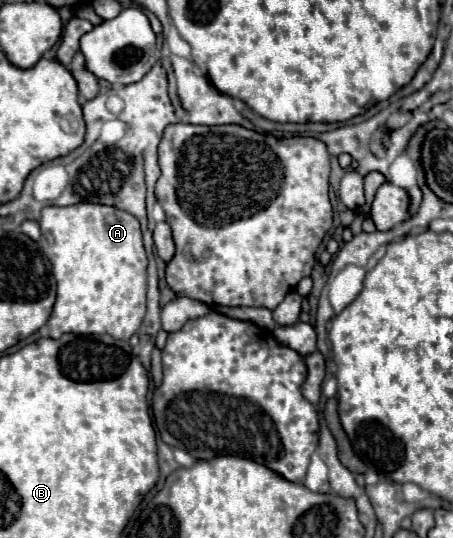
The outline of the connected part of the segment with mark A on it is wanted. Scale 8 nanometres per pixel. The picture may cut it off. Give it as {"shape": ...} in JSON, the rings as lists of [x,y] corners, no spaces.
{"shape":[[[82,202],[82,204],[76,204],[76,206],[46,206],[42,210],[42,218],[40,218],[40,230],[42,230],[42,238],[40,238],[40,248],[42,252],[48,256],[50,264],[52,264],[52,274],[56,278],[56,304],[54,304],[54,310],[52,310],[52,316],[48,318],[48,328],[50,328],[50,338],[60,338],[62,334],[66,332],[72,332],[72,334],[110,334],[118,340],[128,340],[142,324],[142,318],[146,314],[146,266],[148,266],[148,260],[146,260],[146,250],[142,246],[142,234],[140,234],[140,224],[138,220],[128,214],[128,212],[122,212],[114,206],[104,206],[104,204],[88,204],[88,202]]]}

